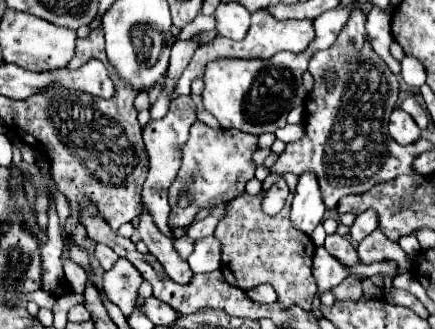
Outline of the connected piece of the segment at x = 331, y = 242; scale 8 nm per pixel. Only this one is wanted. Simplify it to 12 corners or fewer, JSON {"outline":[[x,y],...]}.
{"outline":[[339,234],[325,238],[325,250],[345,268],[361,264],[355,246]]}

